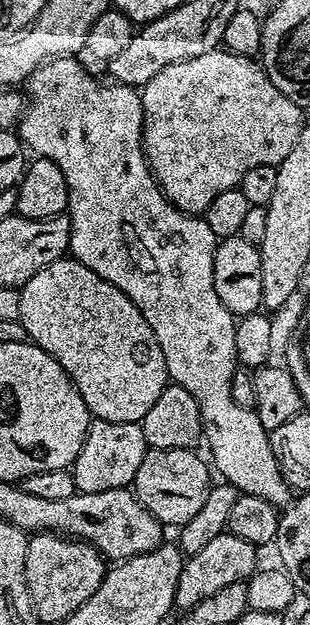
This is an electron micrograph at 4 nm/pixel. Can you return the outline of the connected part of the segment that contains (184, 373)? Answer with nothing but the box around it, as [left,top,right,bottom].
[19,55,291,507]

